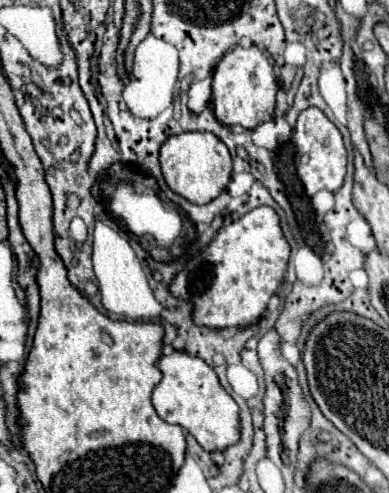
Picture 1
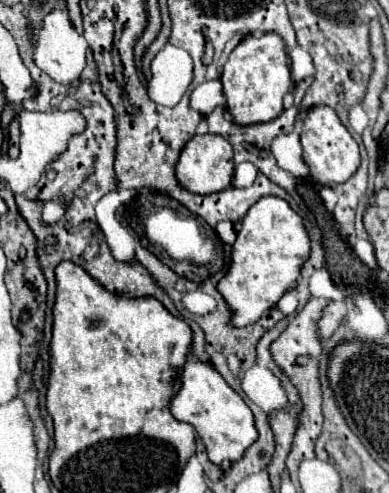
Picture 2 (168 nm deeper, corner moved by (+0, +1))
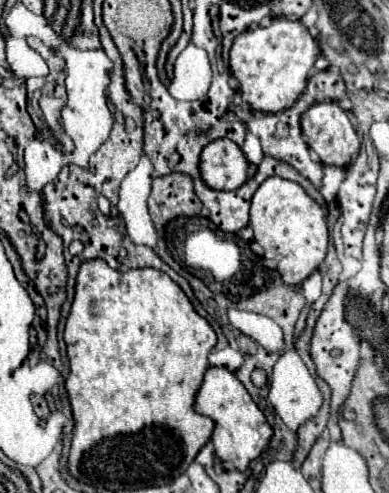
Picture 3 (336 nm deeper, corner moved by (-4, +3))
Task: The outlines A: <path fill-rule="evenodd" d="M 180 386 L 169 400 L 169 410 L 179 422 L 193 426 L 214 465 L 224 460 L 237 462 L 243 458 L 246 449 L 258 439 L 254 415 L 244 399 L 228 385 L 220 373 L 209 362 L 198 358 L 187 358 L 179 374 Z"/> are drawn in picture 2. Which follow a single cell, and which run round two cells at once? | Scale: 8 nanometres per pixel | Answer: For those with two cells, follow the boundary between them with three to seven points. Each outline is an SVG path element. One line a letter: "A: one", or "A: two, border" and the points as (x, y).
A: one

